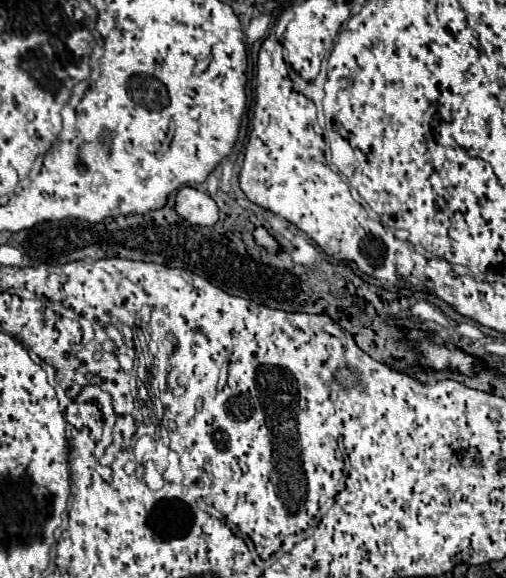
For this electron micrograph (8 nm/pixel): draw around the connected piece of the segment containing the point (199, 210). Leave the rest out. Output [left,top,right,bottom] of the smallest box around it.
[175,186,219,226]

